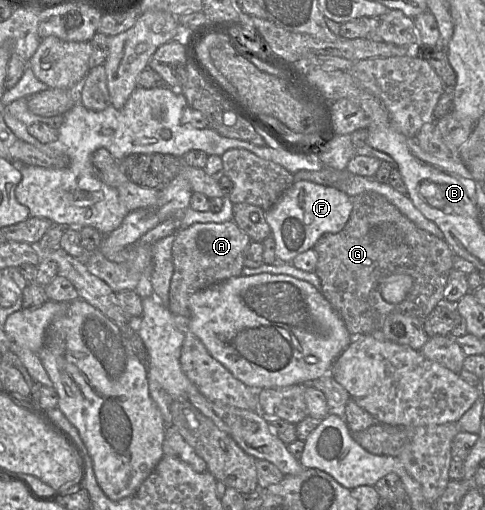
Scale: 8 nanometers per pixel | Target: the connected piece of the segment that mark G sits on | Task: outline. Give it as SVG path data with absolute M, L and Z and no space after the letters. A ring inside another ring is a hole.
M364 192L351 198L352 211L345 227L338 233L322 235L313 247L318 255L314 272L321 282L320 292L341 317L353 338L381 330L387 316L395 312L424 319L444 299L444 289L453 269L455 254L452 249L444 239L418 228L384 196ZM393 274L406 274L413 278L411 290L398 303L385 301L379 292L383 279Z

